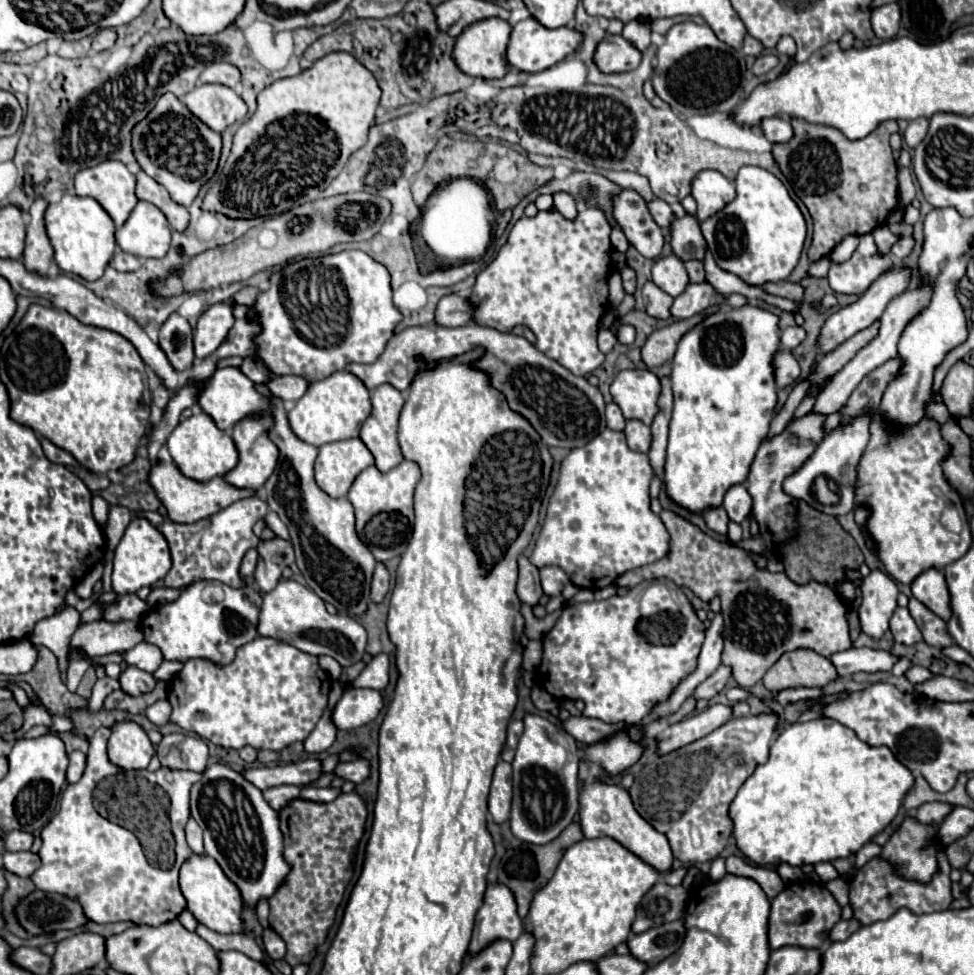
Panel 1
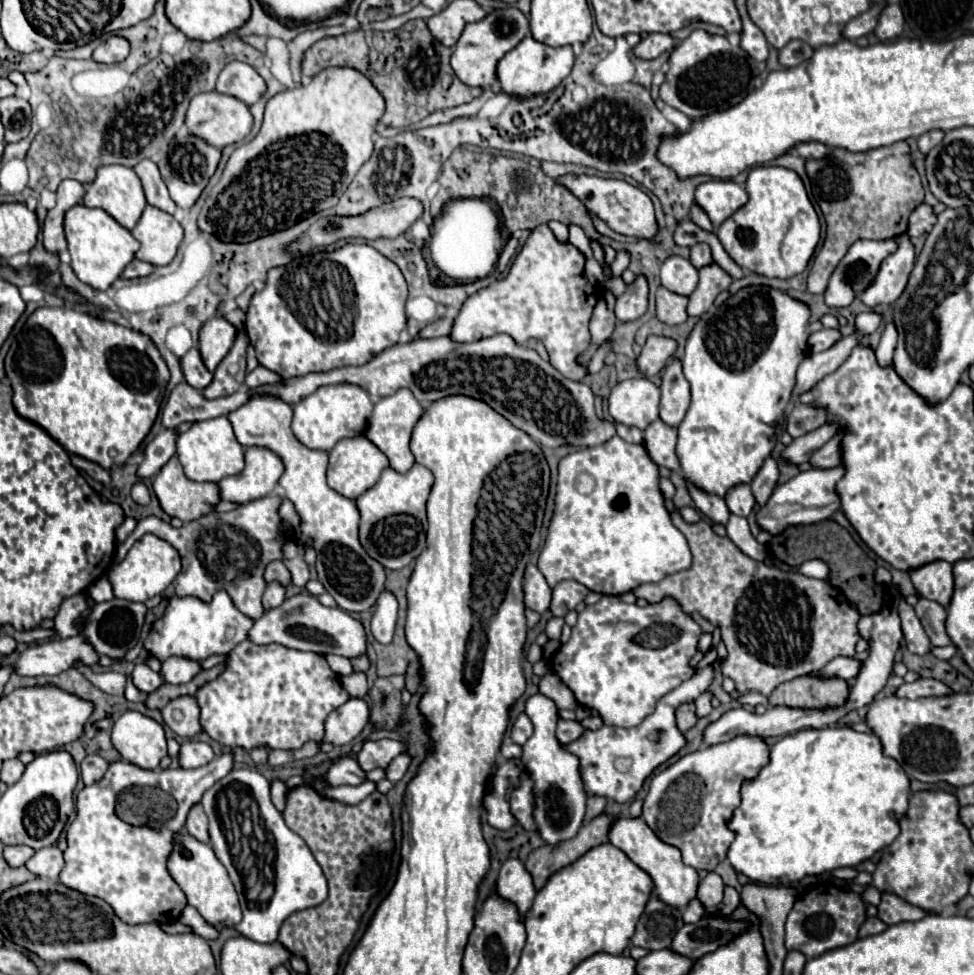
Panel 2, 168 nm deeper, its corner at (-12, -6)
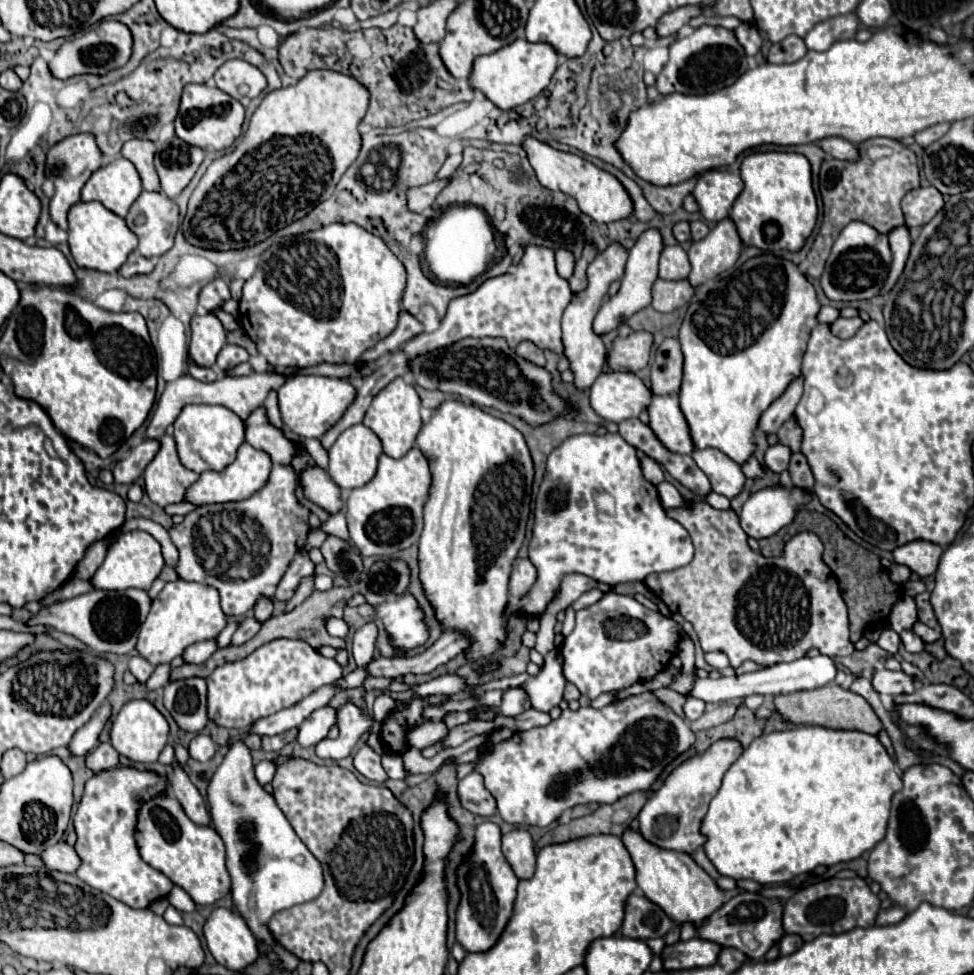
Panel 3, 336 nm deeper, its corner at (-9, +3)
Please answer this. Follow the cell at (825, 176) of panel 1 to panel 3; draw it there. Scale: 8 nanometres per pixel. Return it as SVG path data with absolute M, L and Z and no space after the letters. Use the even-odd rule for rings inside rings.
M875 138L875 140L859 144L857 150L859 150L859 160L851 162L851 160L829 158L829 160L823 160L823 164L821 164L819 192L823 198L823 226L813 242L811 252L807 254L807 260L809 260L807 276L811 276L811 278L819 278L823 274L823 266L825 266L825 260L831 252L831 246L833 246L835 238L839 236L839 232L849 222L863 220L865 224L873 226L881 234L887 234L893 228L903 226L905 220L903 220L903 212L901 212L901 200L909 190L919 188L917 158L899 140ZM871 144L889 146L889 148L893 148L893 154L887 158L869 160L865 156L865 148L869 148Z

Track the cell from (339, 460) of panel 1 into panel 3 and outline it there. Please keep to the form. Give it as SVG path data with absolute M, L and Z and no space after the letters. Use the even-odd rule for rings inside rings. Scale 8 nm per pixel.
M365 424L349 426L329 448L329 476L349 492L367 484L377 470L381 440Z

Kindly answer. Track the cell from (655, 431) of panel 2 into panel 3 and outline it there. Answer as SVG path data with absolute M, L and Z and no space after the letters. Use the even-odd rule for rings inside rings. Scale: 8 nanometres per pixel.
M653 396L649 404L649 426L665 448L677 454L691 454L693 442L689 438L687 420L679 408L677 396Z

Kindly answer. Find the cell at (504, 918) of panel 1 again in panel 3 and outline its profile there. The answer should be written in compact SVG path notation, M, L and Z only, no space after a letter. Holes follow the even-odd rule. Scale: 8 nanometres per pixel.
M523 828L511 830L509 834L503 836L503 856L513 868L515 876L519 880L529 880L535 872L535 850L533 850L533 840L531 834Z

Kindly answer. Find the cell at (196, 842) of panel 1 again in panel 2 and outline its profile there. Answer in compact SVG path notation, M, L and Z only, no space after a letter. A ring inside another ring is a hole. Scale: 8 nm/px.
M196 803L196 805L188 811L186 831L188 831L190 835L194 835L198 841L204 841L204 843L210 841L210 837L208 837L208 821L206 821L206 815L204 815L200 803Z

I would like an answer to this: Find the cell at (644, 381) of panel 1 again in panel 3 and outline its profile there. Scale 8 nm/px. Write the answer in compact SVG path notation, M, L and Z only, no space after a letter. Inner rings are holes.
M609 372L599 374L591 386L591 406L593 410L609 420L621 422L637 418L641 410L649 406L651 390L631 372Z

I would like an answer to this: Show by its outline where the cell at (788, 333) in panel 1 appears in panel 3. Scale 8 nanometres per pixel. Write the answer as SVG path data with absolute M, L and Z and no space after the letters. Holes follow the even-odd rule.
M837 318L829 326L829 330L839 338L851 338L861 328L861 324L863 324L861 318Z

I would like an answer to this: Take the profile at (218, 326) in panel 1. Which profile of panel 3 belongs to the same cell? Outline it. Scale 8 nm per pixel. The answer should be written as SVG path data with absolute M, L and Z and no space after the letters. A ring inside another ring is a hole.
M215 314L193 316L189 356L199 366L213 366L219 350L227 344L227 332Z

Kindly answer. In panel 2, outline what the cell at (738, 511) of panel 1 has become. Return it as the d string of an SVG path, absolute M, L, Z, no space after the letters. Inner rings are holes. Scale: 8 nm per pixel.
M740 483L736 487L732 487L726 495L724 495L724 501L730 509L730 513L734 515L742 515L742 517L748 517L752 507L754 507L754 497L752 497L752 491L750 491L750 485L746 483Z

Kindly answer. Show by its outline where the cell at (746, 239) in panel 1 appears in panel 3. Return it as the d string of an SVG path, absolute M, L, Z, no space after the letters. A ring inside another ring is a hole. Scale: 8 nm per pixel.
M753 152L741 162L741 180L745 188L729 210L741 242L763 252L799 252L817 222L809 160L795 152Z

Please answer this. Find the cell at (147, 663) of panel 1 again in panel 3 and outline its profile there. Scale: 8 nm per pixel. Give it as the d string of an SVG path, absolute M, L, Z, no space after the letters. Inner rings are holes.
M205 640L205 642L191 644L189 648L185 648L185 652L181 656L183 656L185 664L203 664L215 650L217 650L215 640Z

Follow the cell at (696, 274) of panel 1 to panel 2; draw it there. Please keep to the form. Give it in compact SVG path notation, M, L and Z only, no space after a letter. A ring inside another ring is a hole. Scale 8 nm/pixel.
M698 243L690 249L690 263L700 269L700 265L708 265L708 261L712 261L712 255L710 255L710 247L706 243Z

